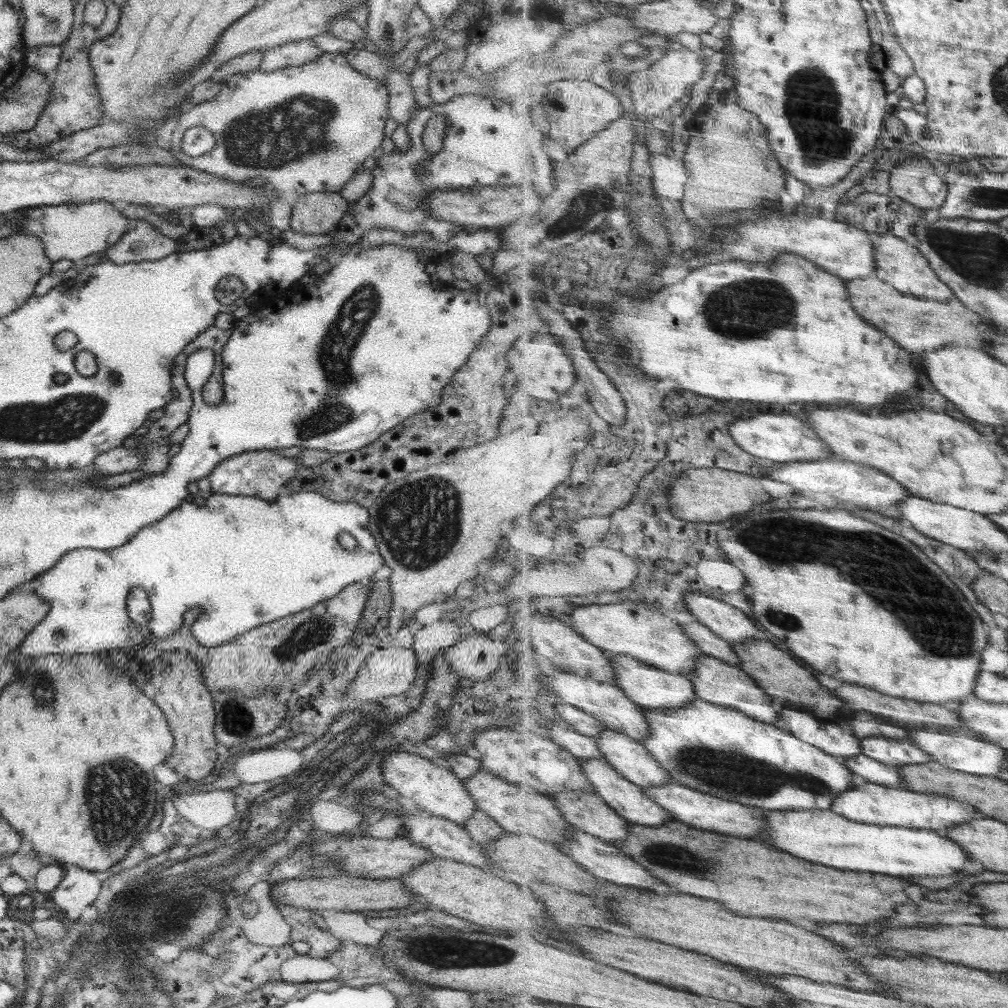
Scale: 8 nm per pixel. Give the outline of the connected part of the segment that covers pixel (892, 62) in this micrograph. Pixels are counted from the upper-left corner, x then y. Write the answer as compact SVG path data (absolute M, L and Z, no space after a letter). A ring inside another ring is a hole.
M874 8L875 15L881 24L881 30L883 33L883 42L881 42L881 48L885 54L886 64L890 65L890 69L894 70L896 74L900 74L901 79L907 79L914 72L913 58L909 52L900 44L899 37L895 33L895 28L890 29L888 27L888 21L886 20L887 13L883 8Z

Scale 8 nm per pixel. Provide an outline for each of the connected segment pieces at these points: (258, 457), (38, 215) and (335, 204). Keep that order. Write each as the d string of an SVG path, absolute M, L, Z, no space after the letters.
M249 451L220 462L208 478L215 495L244 495L274 502L275 498L297 477L299 467L300 464L295 458L285 458L274 451Z
M103 200L42 205L23 211L13 211L12 214L6 214L6 219L11 219L13 224L17 224L15 228L17 232L39 238L44 244L44 253L51 263L62 258L81 262L83 258L94 253L103 255L109 247L121 239L126 231L130 230L133 223L122 215L119 206Z
M304 193L291 206L291 229L300 234L325 234L336 230L348 203L339 193Z

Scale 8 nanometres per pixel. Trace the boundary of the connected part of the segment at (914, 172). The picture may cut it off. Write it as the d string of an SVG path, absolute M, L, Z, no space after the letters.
M910 159L900 163L891 176L892 192L917 207L939 209L948 198L948 182L930 162Z

